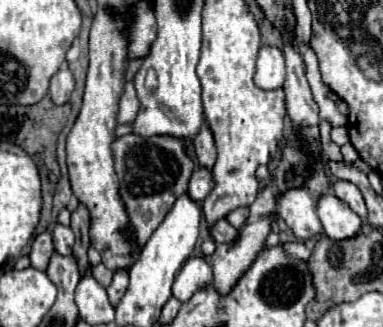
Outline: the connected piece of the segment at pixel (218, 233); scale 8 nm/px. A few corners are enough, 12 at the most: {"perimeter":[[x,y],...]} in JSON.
{"perimeter":[[223,219],[211,227],[215,243],[231,243],[237,229]]}

